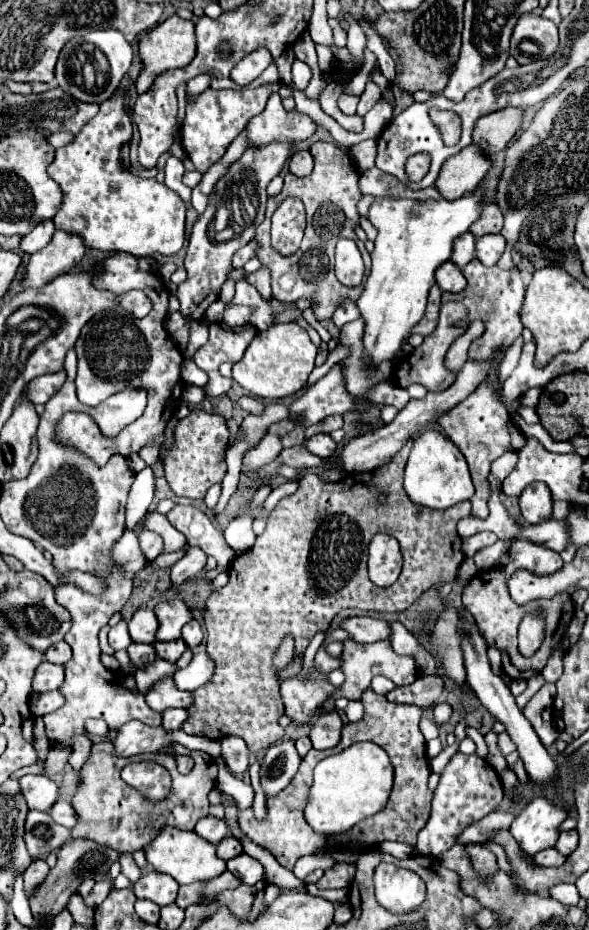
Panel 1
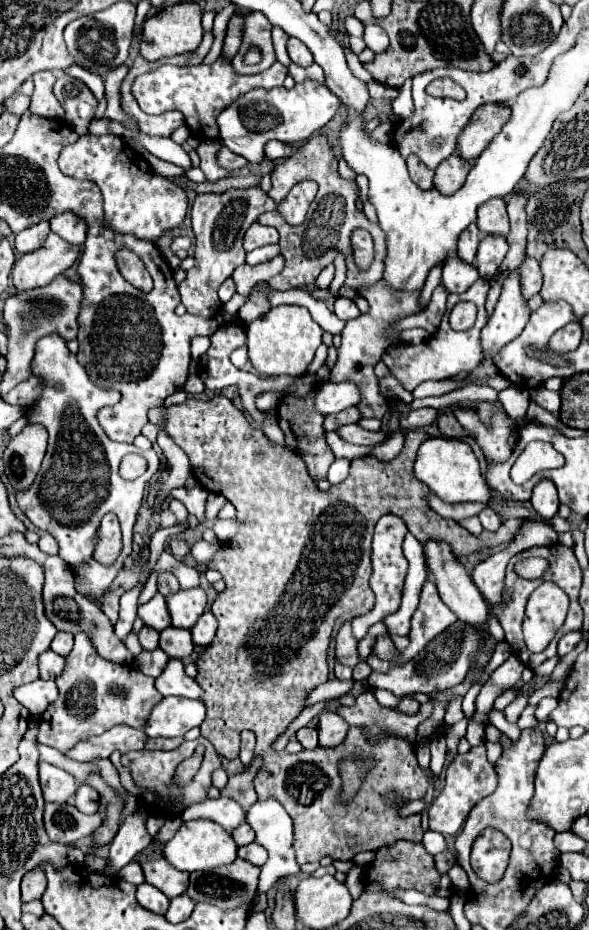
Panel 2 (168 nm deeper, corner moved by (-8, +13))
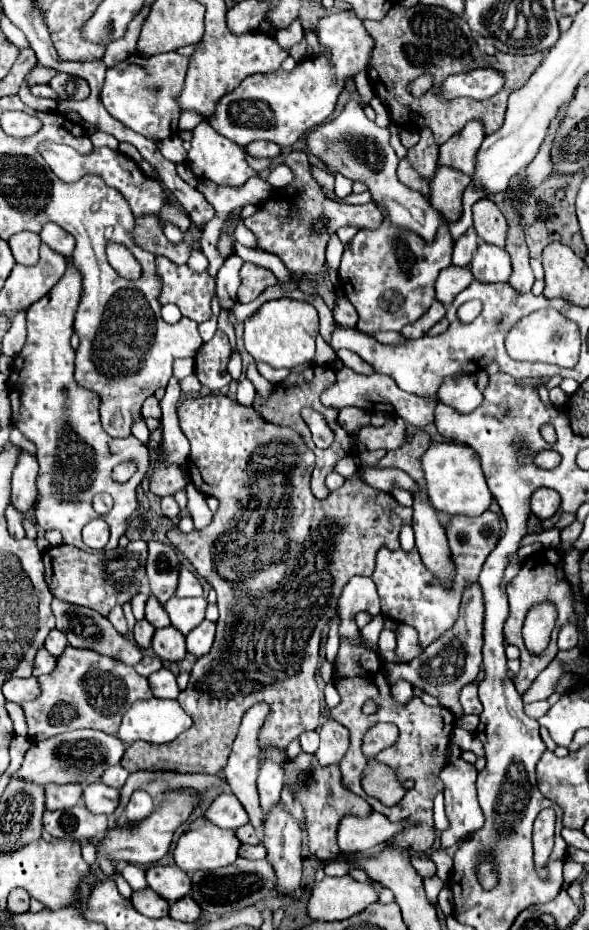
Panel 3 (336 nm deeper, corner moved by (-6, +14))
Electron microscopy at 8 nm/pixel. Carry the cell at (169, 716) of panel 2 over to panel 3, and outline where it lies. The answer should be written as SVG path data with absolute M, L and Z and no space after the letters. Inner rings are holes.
M139 700L123 716L117 736L131 744L135 740L145 740L151 744L165 744L175 740L181 732L189 730L193 724L191 716L185 714L177 700Z

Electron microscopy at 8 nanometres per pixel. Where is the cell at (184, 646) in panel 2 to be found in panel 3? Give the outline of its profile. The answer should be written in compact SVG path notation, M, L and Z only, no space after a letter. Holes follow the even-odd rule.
M173 626L157 630L155 636L153 636L151 648L161 660L171 660L171 662L179 662L187 654L185 636L181 632L177 632Z

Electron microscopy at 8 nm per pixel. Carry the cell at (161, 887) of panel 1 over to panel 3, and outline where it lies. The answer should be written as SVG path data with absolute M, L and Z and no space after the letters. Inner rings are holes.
M153 864L147 870L147 884L151 890L155 890L159 896L163 896L169 902L175 902L187 896L191 890L189 874L177 866Z

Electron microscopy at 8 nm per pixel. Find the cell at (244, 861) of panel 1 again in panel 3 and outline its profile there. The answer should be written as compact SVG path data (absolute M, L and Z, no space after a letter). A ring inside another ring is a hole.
M255 844L255 846L241 846L239 848L239 856L241 858L247 858L247 860L261 860L265 858L267 850L263 844Z

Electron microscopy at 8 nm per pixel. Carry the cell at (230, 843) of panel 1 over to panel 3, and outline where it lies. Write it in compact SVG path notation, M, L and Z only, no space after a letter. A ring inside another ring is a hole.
M245 824L245 826L237 828L235 834L237 834L241 844L257 844L259 842L259 836L257 836L257 832L255 832L255 828L251 824Z

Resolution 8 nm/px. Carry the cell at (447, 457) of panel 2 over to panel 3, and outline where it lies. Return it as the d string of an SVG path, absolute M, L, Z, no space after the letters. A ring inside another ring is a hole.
M437 442L427 448L421 456L421 468L427 480L427 494L435 510L447 514L465 514L465 516L479 516L483 514L493 496L487 488L485 476L481 472L481 464L473 448L457 442Z

